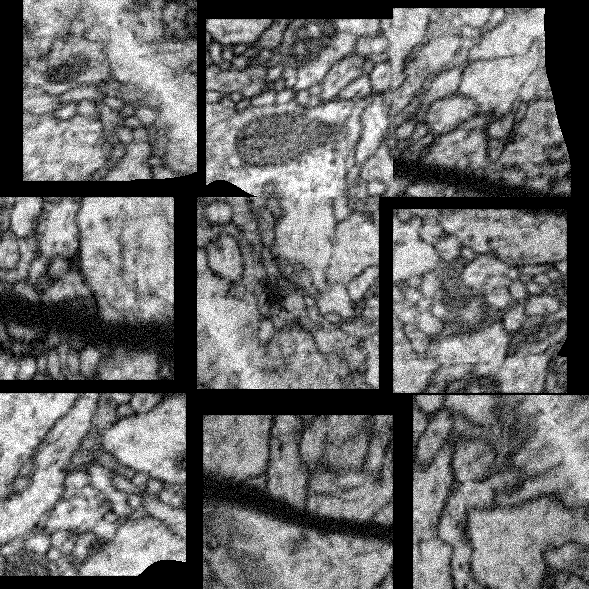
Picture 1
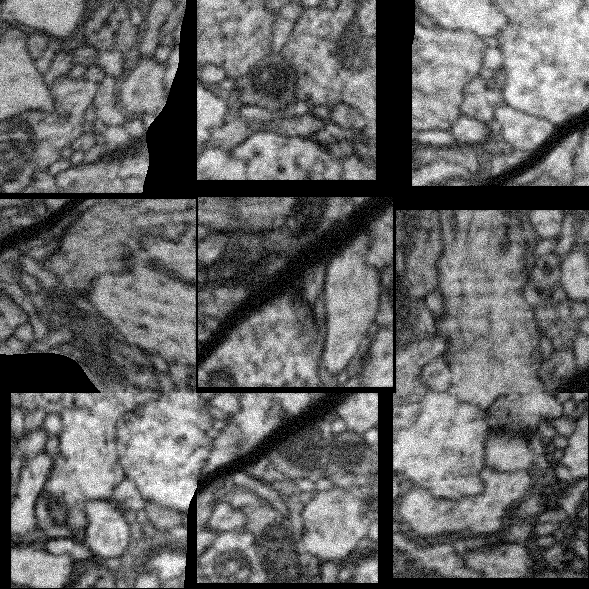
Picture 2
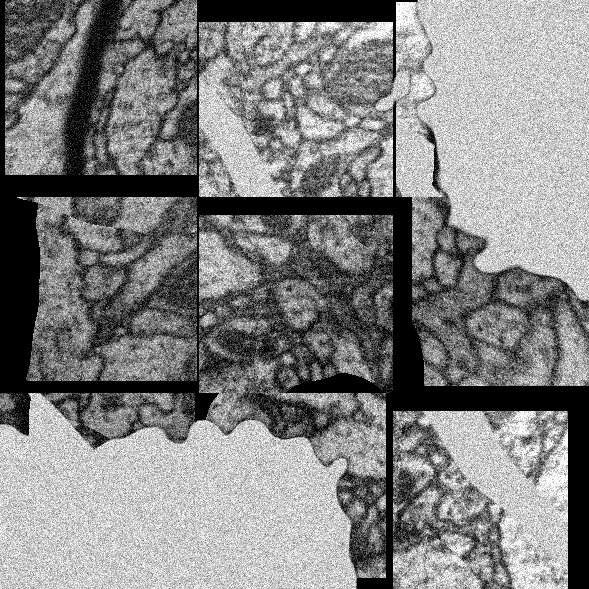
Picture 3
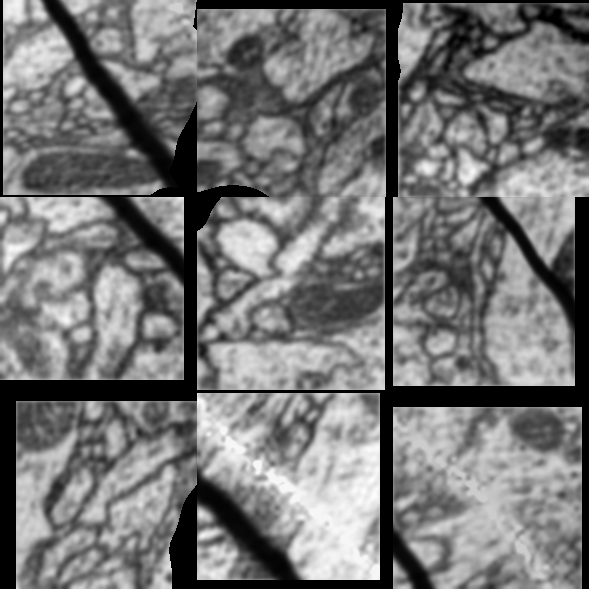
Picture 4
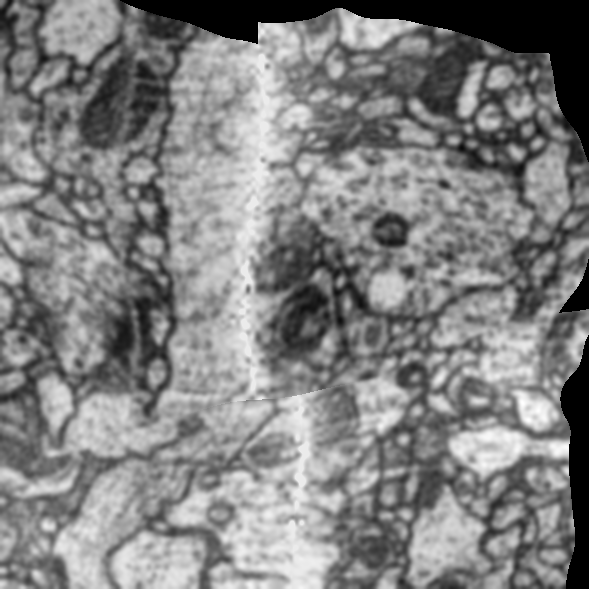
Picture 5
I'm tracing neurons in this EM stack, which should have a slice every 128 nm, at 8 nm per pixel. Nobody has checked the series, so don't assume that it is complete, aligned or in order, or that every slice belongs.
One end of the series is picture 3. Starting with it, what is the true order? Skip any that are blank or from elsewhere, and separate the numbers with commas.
3, 4, 1, 2, 5

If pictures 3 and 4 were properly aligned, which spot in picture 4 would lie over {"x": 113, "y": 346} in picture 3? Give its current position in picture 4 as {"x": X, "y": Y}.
{"x": 227, "y": 345}

